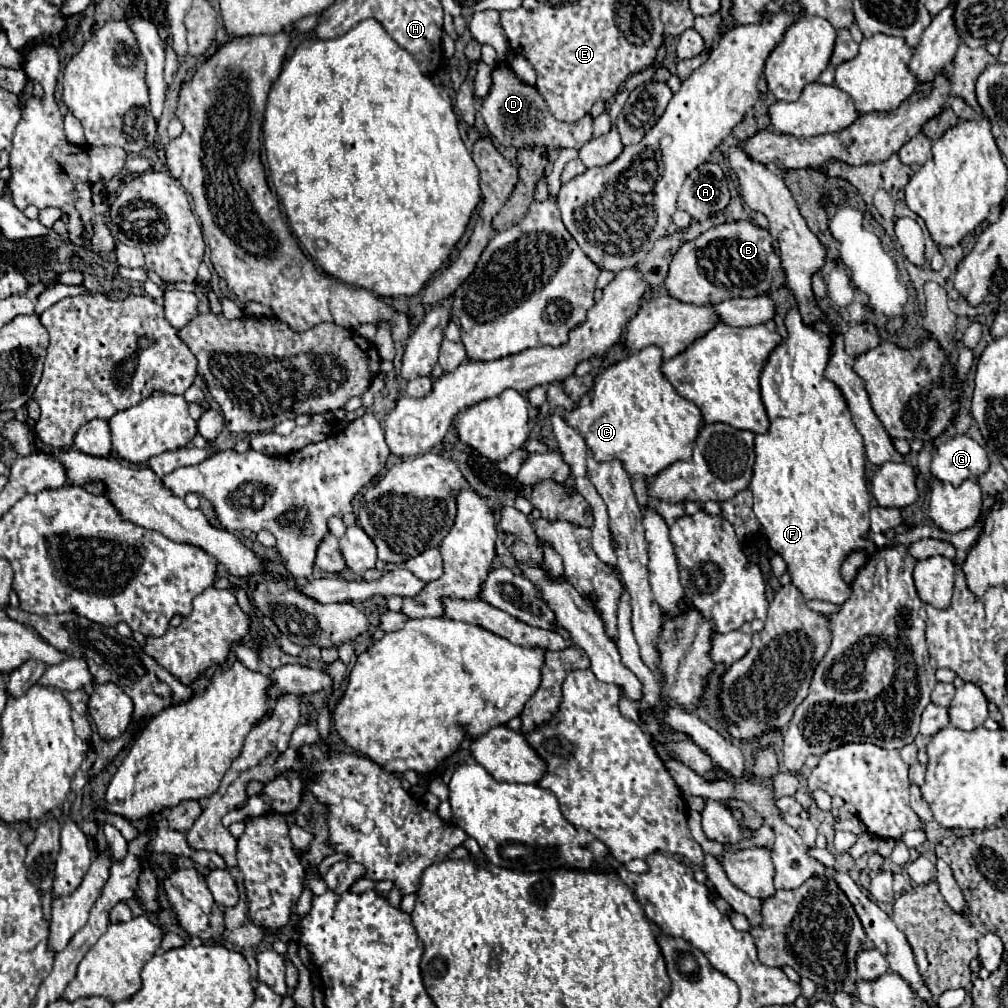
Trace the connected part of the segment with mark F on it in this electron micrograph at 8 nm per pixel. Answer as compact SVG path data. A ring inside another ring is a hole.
M790 310L788 316L786 316L786 328L788 328L788 338L782 340L780 346L776 346L776 350L770 354L764 370L762 370L762 376L760 376L760 386L762 386L762 402L766 406L766 412L768 412L768 418L770 418L770 430L766 434L758 434L756 436L756 462L754 462L754 474L752 474L752 482L750 482L750 490L754 494L754 514L768 538L768 544L770 548L780 554L788 566L788 574L792 578L792 584L808 598L816 598L816 600L826 600L826 602L832 602L832 604L844 604L852 590L850 590L850 584L846 584L840 576L840 566L842 562L846 560L848 554L852 552L866 552L866 554L874 554L876 552L876 546L872 544L872 540L868 538L868 530L870 530L870 520L868 520L868 510L870 510L870 494L868 494L868 488L866 488L866 456L864 456L864 444L862 444L862 436L860 432L856 430L852 418L850 418L850 412L848 412L848 406L846 406L846 400L842 396L842 392L838 390L838 386L834 382L828 382L824 378L824 370L826 370L826 364L828 364L828 358L830 358L830 324L824 320L824 322L816 322L812 326L804 324L798 310Z

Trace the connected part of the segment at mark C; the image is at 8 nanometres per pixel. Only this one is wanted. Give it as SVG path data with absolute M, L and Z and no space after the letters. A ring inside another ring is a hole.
M648 346L640 352L632 352L626 360L616 362L610 368L602 370L596 376L592 390L580 400L580 406L568 412L566 422L582 434L582 438L586 440L598 462L618 458L624 462L624 468L630 476L640 474L646 478L658 476L664 468L668 468L678 460L690 460L694 440L704 424L698 406L678 396L674 386L662 374L662 352L656 346Z

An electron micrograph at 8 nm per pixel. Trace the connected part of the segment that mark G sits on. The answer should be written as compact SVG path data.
M954 436L938 446L932 458L932 476L960 486L964 480L976 480L988 470L986 450L970 436Z

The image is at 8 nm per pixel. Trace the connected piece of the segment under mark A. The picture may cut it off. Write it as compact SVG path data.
M706 162L692 170L678 194L678 208L694 220L704 222L712 214L722 212L730 202L728 182L718 164Z

